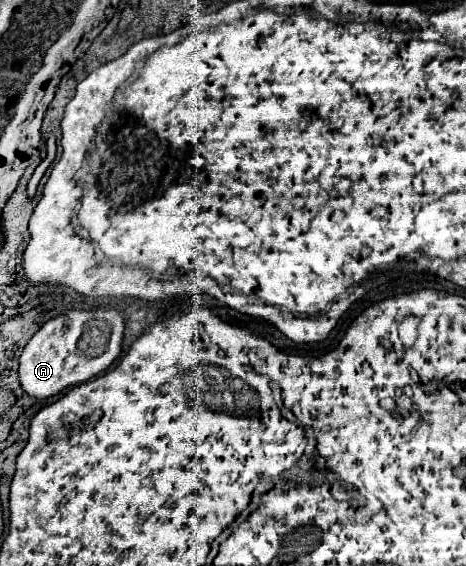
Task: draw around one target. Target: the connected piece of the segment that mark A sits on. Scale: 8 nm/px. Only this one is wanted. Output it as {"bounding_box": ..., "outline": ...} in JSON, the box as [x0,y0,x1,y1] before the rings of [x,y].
{"bounding_box":[19,310,123,400],"outline":[[[71,310],[41,326],[41,330],[27,342],[19,358],[21,388],[37,398],[47,400],[71,386],[85,384],[89,378],[103,374],[123,346],[123,316],[115,310]]]}

